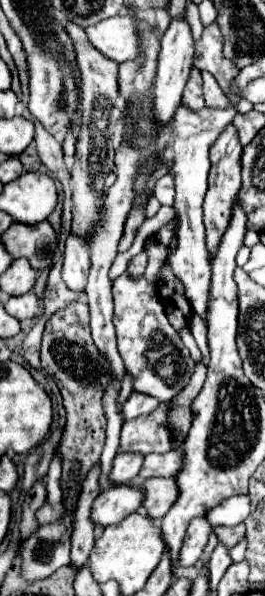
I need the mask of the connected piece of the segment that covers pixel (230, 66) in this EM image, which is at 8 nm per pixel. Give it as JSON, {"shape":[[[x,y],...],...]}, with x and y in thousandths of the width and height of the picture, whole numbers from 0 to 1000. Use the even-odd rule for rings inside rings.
{"shape":[[[804,35],[766,49],[758,65],[736,69],[728,109],[758,119],[789,119],[826,139],[826,146],[857,156],[857,149],[872,153],[872,139],[887,136],[887,129],[902,126],[902,112],[887,112],[879,102],[842,96],[842,72],[849,69],[834,49],[819,35]]]}

